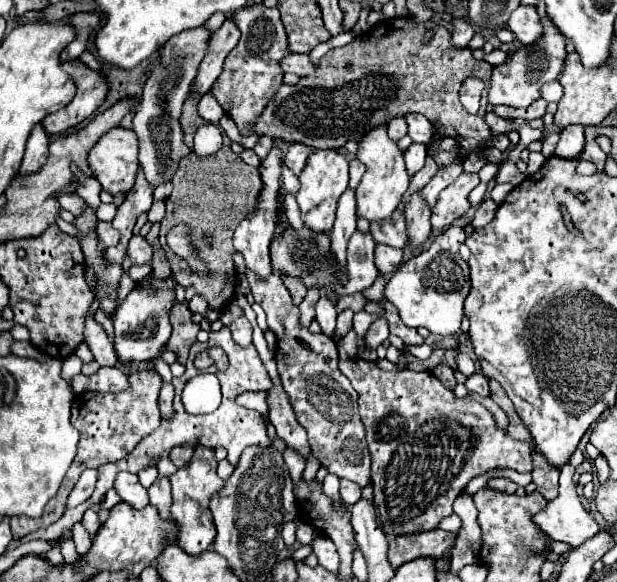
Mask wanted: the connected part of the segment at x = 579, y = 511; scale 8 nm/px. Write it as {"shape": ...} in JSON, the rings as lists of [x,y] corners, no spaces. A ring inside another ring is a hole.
{"shape":[[[564,464],[560,472],[560,492],[558,498],[550,500],[546,510],[534,516],[534,522],[554,540],[568,542],[574,548],[590,540],[598,530],[598,522],[594,516],[582,506],[580,496],[576,492],[576,484],[572,480],[574,468]]]}

